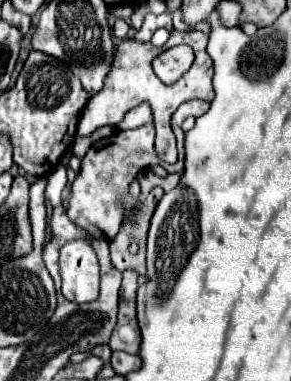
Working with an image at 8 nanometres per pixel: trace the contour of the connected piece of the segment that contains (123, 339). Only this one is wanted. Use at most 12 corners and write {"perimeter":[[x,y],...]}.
{"perimeter":[[124,271],[112,351],[138,353],[138,273]]}

